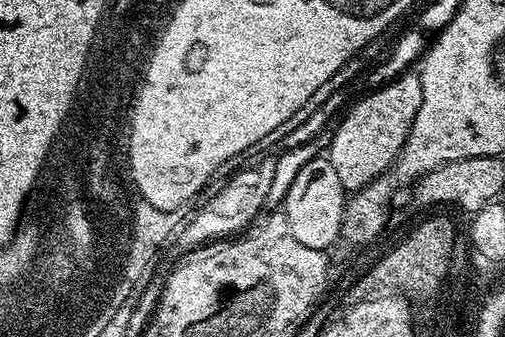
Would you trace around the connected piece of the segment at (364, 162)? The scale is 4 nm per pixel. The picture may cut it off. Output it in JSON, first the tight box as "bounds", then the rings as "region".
{"bounds":[327,71,423,191],"region":[[[405,71],[388,84],[367,92],[369,94],[342,119],[341,126],[332,130],[333,141],[327,156],[339,174],[339,183],[343,183],[347,191],[367,187],[376,177],[388,174],[401,154],[415,115],[419,115],[419,103],[423,103],[420,76],[411,72]]]}

